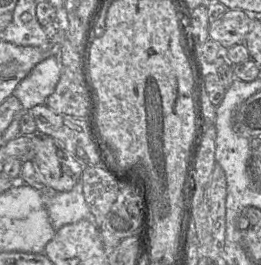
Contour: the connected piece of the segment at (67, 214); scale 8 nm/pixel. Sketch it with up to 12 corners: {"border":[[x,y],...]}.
{"border":[[81,180],[68,192],[41,195],[54,230],[92,214]]}

